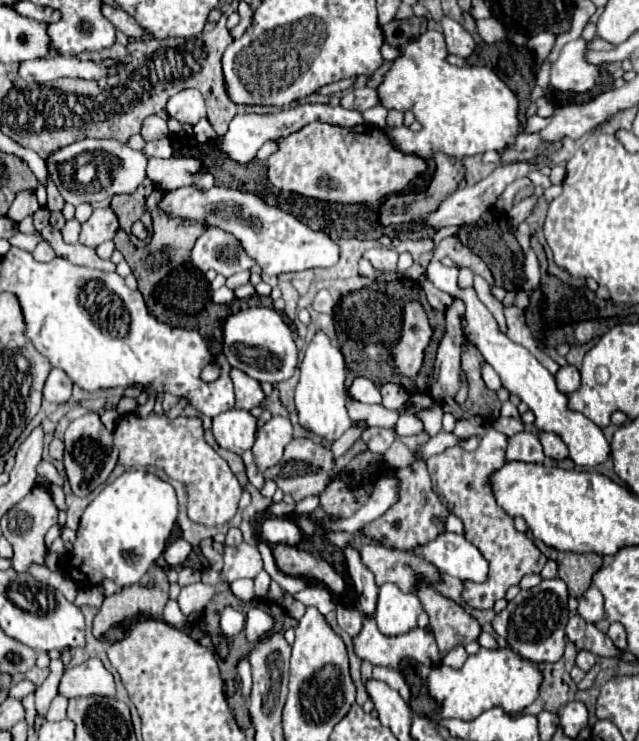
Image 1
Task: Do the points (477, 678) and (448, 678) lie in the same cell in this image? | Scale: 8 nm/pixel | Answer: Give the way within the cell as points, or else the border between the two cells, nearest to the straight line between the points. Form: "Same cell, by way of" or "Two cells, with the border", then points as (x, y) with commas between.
Same cell, by way of (466, 685)

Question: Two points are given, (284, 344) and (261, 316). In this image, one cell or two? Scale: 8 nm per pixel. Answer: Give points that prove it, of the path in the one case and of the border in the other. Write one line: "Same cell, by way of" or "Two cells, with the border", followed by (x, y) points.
Same cell, by way of (267, 331)

